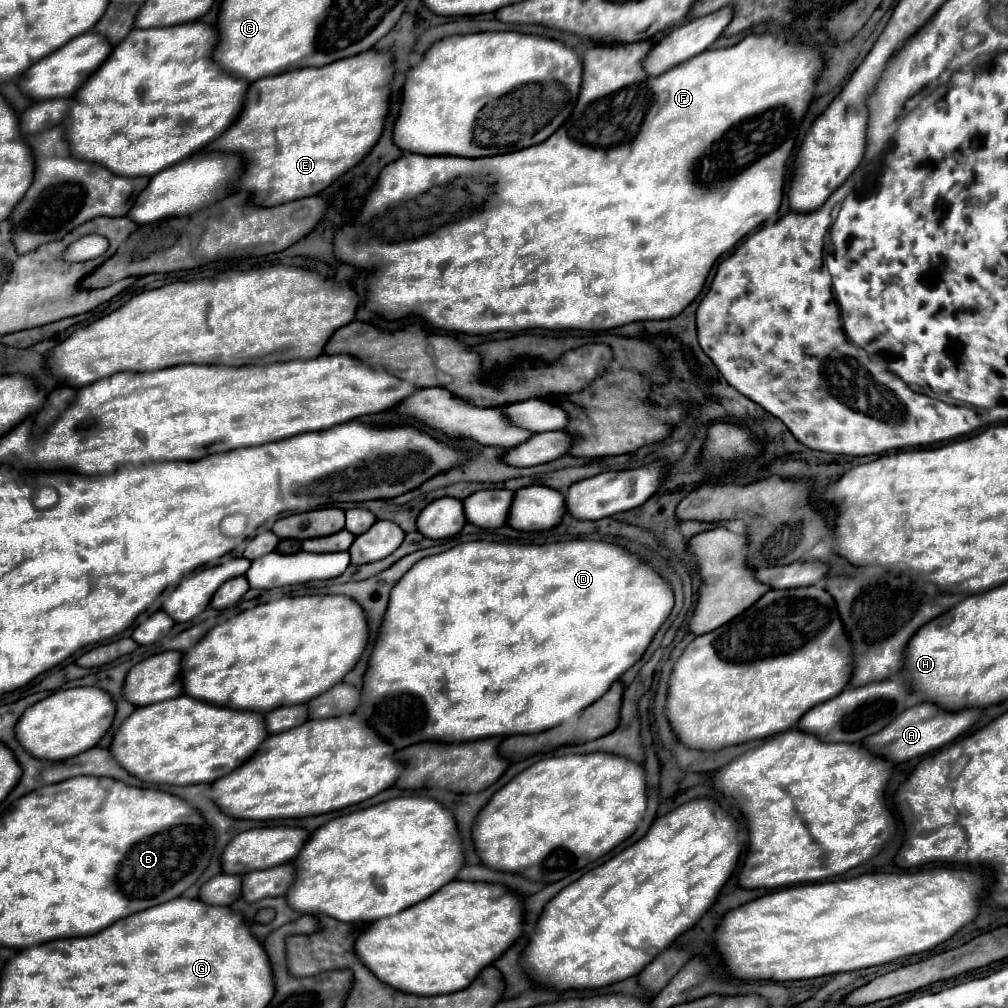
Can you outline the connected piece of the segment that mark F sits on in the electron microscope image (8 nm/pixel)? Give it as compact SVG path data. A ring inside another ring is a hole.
M749 34L745 36L739 44L731 46L731 48L723 48L723 50L707 50L703 54L697 54L695 58L667 70L665 74L657 76L657 78L649 78L643 70L641 70L641 60L647 56L647 50L651 48L649 42L635 42L635 44L615 44L615 46L593 46L581 52L581 60L583 60L583 84L579 90L579 98L575 102L575 108L571 112L571 116L543 142L543 144L535 144L531 148L523 148L517 152L509 152L509 154L501 154L501 156L489 156L489 158L459 158L459 156L421 156L421 154L403 153L401 158L391 162L379 172L377 182L371 186L371 192L367 194L361 210L357 212L353 222L343 224L333 238L333 254L339 262L343 264L351 264L357 270L365 270L365 306L371 314L381 316L389 322L393 320L401 320L405 316L421 316L427 324L431 324L437 330L447 330L447 332L459 332L459 334L469 334L469 336L489 336L495 332L525 332L525 330L553 330L553 332L561 332L561 330L591 330L591 332L601 332L601 330L611 330L611 328L619 328L631 322L643 322L643 320L665 320L665 318L675 318L683 312L683 308L687 308L703 290L703 284L707 280L707 274L711 270L711 266L715 264L715 260L731 250L743 236L747 236L751 230L755 230L757 226L761 226L763 222L767 222L771 216L777 214L779 206L781 206L781 196L783 196L783 180L785 180L785 166L787 160L791 156L791 148L795 144L795 130L797 124L801 122L817 76L819 76L819 68L821 68L821 58L819 52L811 46L793 46L787 44L783 38L773 36L773 34ZM477 184L485 186L485 192L479 194L481 188Z

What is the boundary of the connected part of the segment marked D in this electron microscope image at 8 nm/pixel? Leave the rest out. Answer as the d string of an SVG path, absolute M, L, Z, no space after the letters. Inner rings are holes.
M569 540L569 542L553 542L553 544L543 544L543 546L521 546L521 544L503 544L503 542L463 542L463 544L457 544L455 548L447 550L447 552L441 552L441 554L435 554L435 556L427 556L427 558L421 558L419 562L413 564L413 568L409 572L405 572L401 576L401 580L391 588L391 594L389 594L389 604L387 604L387 610L385 610L385 616L383 616L383 624L379 628L379 636L375 640L375 646L373 646L373 652L369 656L369 664L367 664L367 670L365 670L365 676L363 676L363 690L361 690L361 702L355 710L355 714L367 722L385 742L393 744L397 750L401 748L407 748L407 746L413 746L413 744L419 744L419 742L471 742L471 740L481 740L481 738L491 738L491 736L513 736L513 734L535 734L535 732L543 732L543 730L549 730L549 728L555 728L559 726L563 720L567 720L569 716L581 712L583 708L587 708L589 704L593 704L595 700L599 700L607 690L609 686L627 670L631 668L645 652L645 648L649 646L649 642L653 640L655 632L659 630L659 626L665 622L665 618L669 616L673 608L673 592L671 592L671 586L653 570L649 568L645 562L639 560L639 556L623 550L621 546L617 544L607 544L607 542L597 542L597 540Z

